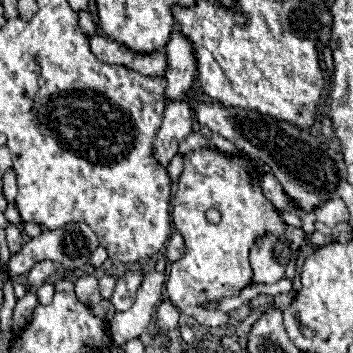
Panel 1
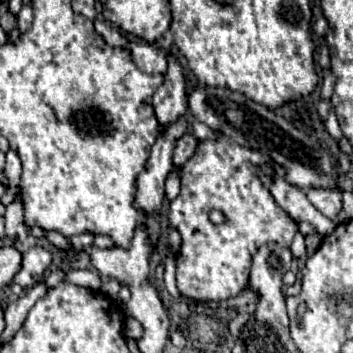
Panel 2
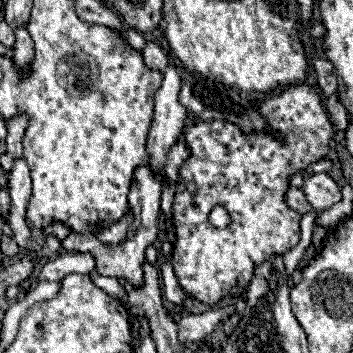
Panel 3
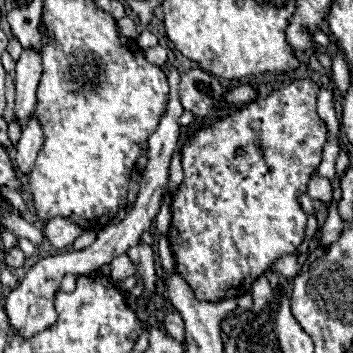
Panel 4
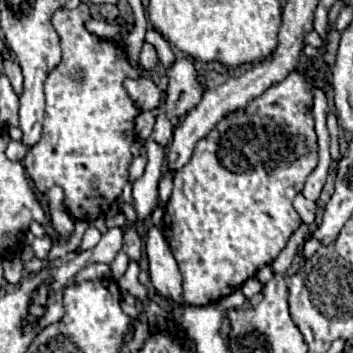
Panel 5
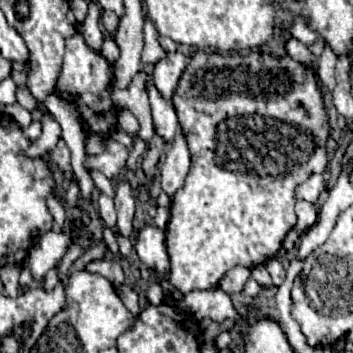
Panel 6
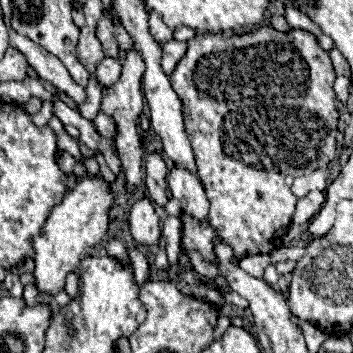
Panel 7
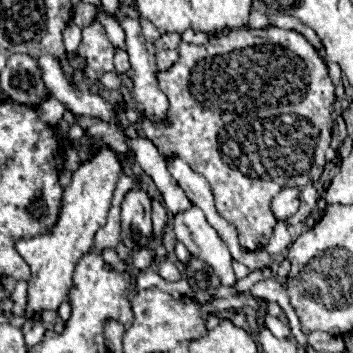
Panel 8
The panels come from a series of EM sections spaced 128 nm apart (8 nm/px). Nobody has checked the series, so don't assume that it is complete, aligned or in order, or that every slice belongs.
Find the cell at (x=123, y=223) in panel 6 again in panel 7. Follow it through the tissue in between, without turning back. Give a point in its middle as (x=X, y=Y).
(x=123, y=102)

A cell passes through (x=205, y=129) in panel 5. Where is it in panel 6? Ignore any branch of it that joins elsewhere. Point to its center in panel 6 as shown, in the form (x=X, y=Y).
(x=176, y=167)

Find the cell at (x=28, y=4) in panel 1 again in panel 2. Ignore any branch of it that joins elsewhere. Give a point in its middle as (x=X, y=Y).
(x=26, y=17)

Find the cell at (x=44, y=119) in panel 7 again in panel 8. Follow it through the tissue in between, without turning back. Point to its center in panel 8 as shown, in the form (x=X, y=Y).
(x=52, y=112)

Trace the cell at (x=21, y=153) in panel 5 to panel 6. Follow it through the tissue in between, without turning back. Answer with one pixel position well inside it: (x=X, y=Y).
(x=52, y=132)

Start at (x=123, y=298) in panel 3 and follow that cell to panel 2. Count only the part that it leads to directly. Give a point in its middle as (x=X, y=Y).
(x=89, y=279)

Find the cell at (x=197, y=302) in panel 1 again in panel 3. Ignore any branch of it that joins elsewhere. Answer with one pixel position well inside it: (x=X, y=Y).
(x=248, y=174)

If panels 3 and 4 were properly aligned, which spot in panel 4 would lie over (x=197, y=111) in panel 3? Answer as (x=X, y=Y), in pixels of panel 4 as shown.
(x=201, y=111)

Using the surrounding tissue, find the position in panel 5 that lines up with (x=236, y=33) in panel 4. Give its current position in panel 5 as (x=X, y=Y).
(x=231, y=33)

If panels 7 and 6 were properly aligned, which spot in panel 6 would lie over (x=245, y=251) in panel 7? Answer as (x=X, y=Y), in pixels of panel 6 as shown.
(x=238, y=260)

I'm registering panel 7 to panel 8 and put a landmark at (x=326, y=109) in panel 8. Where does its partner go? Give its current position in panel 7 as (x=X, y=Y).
(x=332, y=100)

